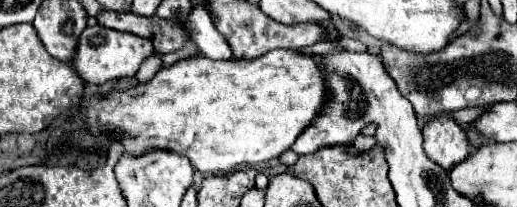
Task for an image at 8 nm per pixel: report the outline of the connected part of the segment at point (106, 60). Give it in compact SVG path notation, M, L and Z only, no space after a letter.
M87 27L79 35L79 43L77 43L75 55L71 59L71 67L77 71L77 75L85 83L103 85L113 79L133 77L137 73L139 65L143 63L143 59L147 59L147 55L151 55L151 51L153 51L153 45L145 37L139 37L133 33L121 33L121 31L105 29L105 27Z

